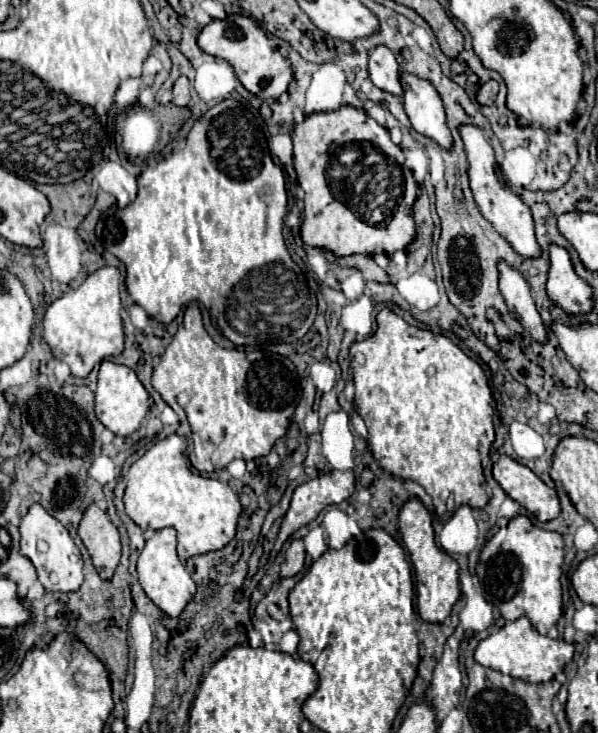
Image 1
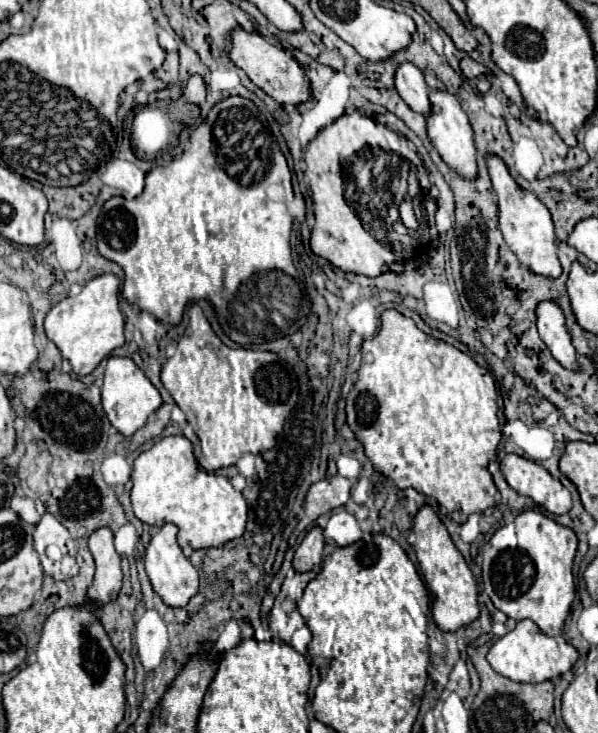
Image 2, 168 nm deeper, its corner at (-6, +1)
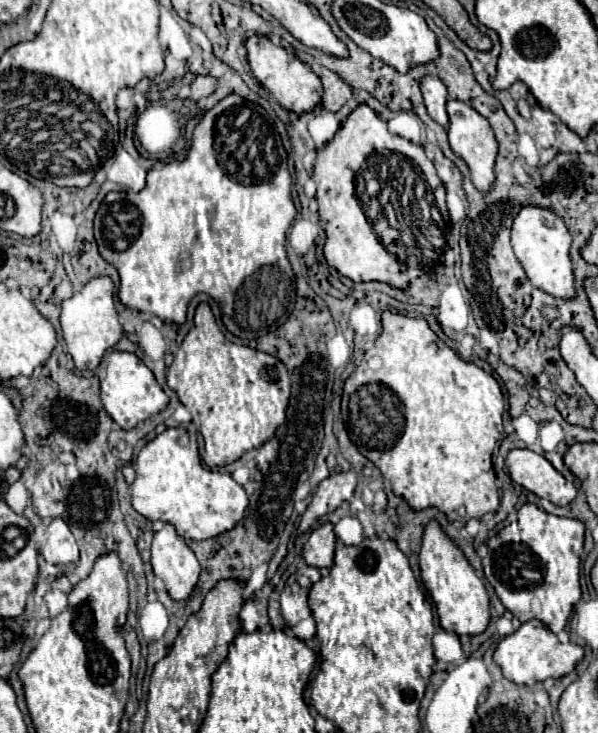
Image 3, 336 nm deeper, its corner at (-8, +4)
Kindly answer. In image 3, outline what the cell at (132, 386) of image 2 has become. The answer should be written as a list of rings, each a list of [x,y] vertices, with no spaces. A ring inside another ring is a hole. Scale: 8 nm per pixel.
[[[114,350],[108,356],[106,378],[102,382],[102,404],[120,428],[132,430],[146,418],[162,412],[168,406],[168,396],[154,380],[154,374],[146,368],[146,364],[136,354]]]

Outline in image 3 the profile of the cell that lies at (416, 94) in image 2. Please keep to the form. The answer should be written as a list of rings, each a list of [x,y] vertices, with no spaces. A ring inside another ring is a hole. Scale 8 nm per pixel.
[[[422,76],[420,78],[420,92],[422,92],[422,98],[424,98],[424,106],[430,114],[432,120],[436,120],[440,126],[446,126],[448,124],[448,116],[446,116],[446,86],[442,84],[442,80],[436,76]]]

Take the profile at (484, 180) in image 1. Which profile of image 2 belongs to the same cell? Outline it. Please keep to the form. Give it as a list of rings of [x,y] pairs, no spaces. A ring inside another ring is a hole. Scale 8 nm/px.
[[[488,157],[488,173],[492,179],[492,187],[498,193],[498,209],[500,209],[500,231],[504,235],[504,241],[508,243],[510,251],[518,257],[520,265],[528,271],[558,279],[562,275],[562,265],[556,255],[556,233],[554,233],[554,221],[546,205],[530,191],[524,191],[516,179],[508,173],[508,167],[500,157]]]

